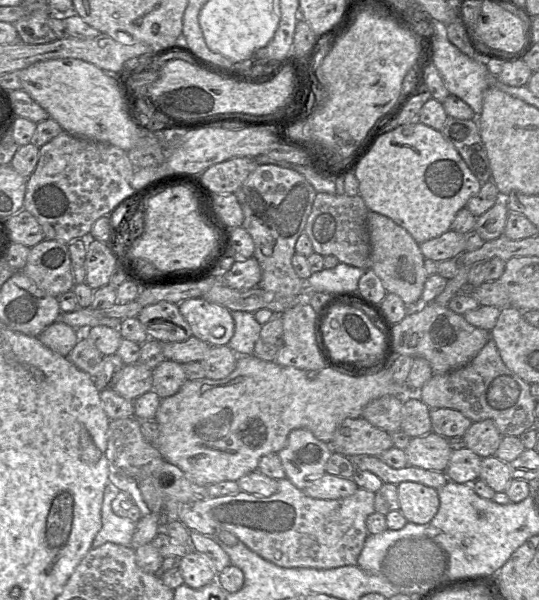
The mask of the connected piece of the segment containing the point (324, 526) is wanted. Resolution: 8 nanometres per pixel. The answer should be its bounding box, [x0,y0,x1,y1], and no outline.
[178,477,375,569]

